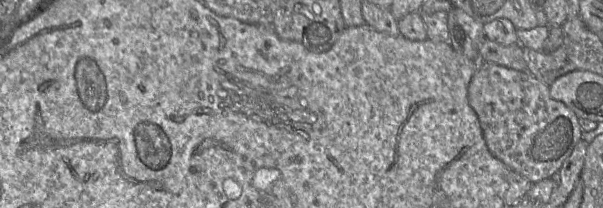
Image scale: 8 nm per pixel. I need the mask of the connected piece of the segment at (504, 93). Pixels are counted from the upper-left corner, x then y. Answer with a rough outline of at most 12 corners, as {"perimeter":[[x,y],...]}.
{"perimeter":[[478,63],[468,103],[490,153],[531,183],[582,139],[527,71]]}

